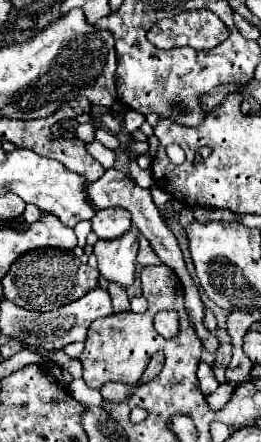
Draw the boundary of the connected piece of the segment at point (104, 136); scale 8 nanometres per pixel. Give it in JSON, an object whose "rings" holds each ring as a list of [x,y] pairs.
{"rings":[[[98,129],[98,131],[95,132],[95,139],[102,142],[102,144],[111,150],[118,150],[121,147],[119,139],[104,130]]]}

